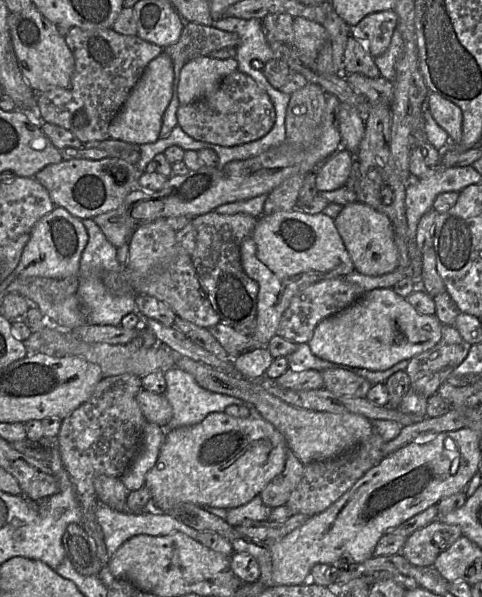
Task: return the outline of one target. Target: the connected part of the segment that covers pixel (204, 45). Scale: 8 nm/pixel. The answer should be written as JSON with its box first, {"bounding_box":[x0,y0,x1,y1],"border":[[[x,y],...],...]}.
{"bounding_box":[164,23,239,88],"border":[[[185,23],[179,40],[164,48],[174,65],[174,83],[177,88],[182,63],[200,56],[208,56],[223,48],[236,48],[239,37],[236,33],[220,30],[213,25]]]}

